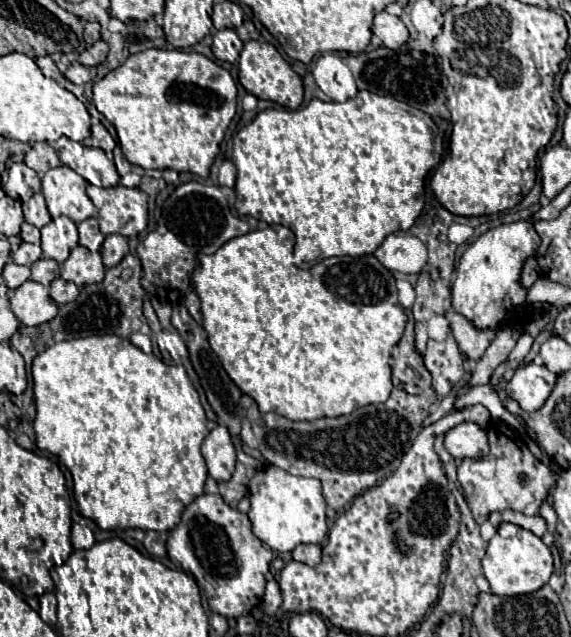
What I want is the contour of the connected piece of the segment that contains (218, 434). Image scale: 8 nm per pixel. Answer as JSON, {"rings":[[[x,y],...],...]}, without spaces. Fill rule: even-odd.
{"rings":[[[217,424],[203,440],[201,454],[207,462],[209,476],[217,482],[227,482],[235,470],[235,444],[227,426]]]}

